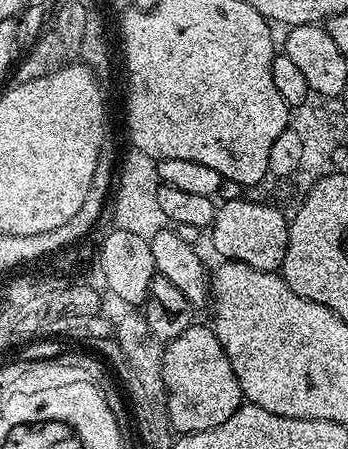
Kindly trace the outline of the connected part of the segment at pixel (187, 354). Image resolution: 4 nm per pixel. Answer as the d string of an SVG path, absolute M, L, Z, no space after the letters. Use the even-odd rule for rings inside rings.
M193 325L186 328L182 333L178 333L178 337L174 337L166 344L163 352L160 372L168 394L168 419L172 422L173 432L191 433L214 429L214 425L222 425L222 421L229 419L242 406L238 377L234 377L234 369L211 326Z

